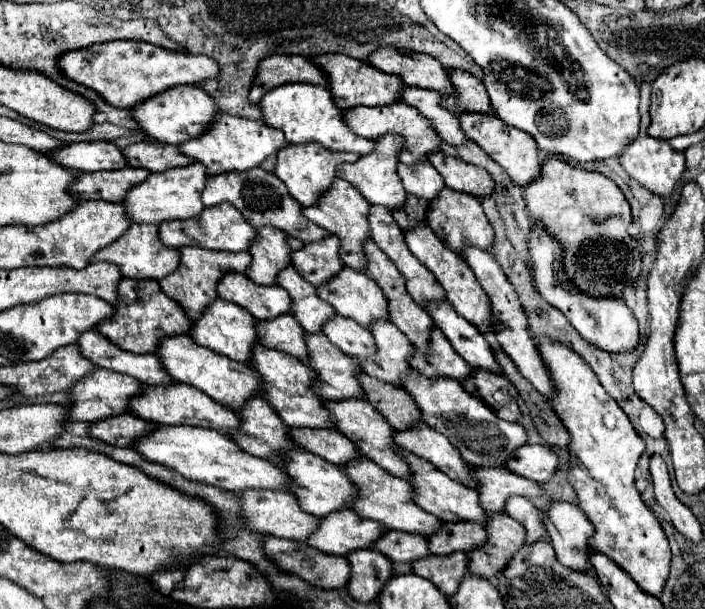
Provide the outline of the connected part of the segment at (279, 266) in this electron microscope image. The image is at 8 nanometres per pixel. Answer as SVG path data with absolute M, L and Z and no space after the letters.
M258 229L256 239L252 241L252 247L248 249L248 253L252 255L252 263L246 269L246 275L258 283L258 285L274 285L276 283L276 275L290 265L290 245L284 239L286 235L280 229Z

